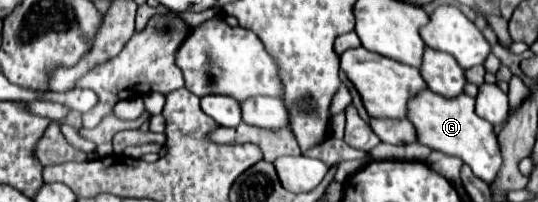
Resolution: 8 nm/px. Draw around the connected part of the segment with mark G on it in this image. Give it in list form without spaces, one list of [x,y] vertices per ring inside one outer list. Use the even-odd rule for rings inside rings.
[[[423,90],[423,94],[415,94],[415,98],[407,102],[407,120],[419,132],[421,144],[443,154],[459,156],[465,164],[471,166],[477,178],[487,184],[493,182],[503,162],[497,136],[493,134],[493,126],[475,114],[475,100],[471,96],[459,94],[459,98],[445,98],[431,90]]]

